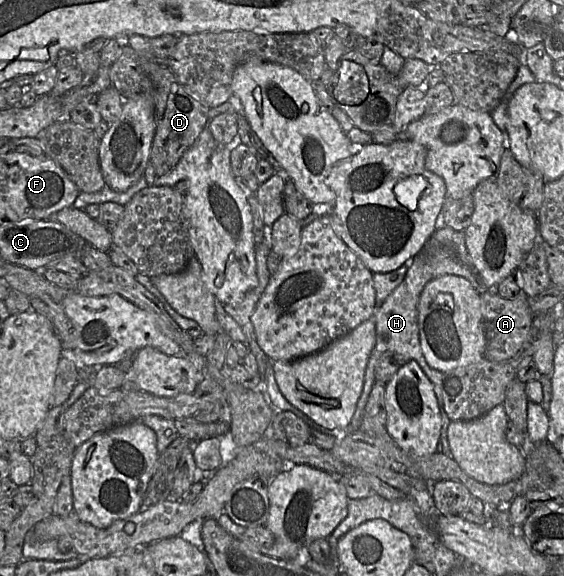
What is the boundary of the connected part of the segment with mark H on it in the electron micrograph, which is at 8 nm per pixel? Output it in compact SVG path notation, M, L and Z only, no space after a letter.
M443 226L436 230L421 253L410 261L407 274L402 283L387 297L380 307L376 308L373 314L376 324L376 343L368 360L362 394L358 400L350 425L346 428L347 433L353 431L360 419L362 410L364 411L365 401L373 381L373 373L375 373L376 365L381 357L380 354L386 351L393 351L400 355L404 359L404 362L410 360L416 361L432 382L442 418L440 434L442 453L451 457L447 437L449 417L445 412L443 403L443 373L428 365L422 352L418 327L418 302L425 285L433 278L446 274L462 276L468 279L481 295L485 292L484 288L486 286L473 268L472 259L466 246L465 232Z

